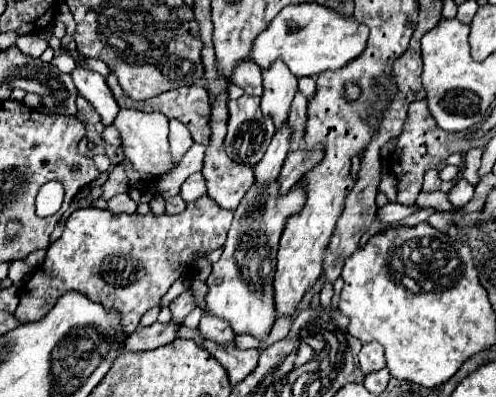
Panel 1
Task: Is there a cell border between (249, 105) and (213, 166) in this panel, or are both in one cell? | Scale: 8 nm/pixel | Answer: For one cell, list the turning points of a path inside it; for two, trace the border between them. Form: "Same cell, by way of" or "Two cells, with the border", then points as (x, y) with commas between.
Two cells, with the border (229, 100), (227, 103), (229, 120), (223, 141), (226, 154), (234, 162), (253, 167)

